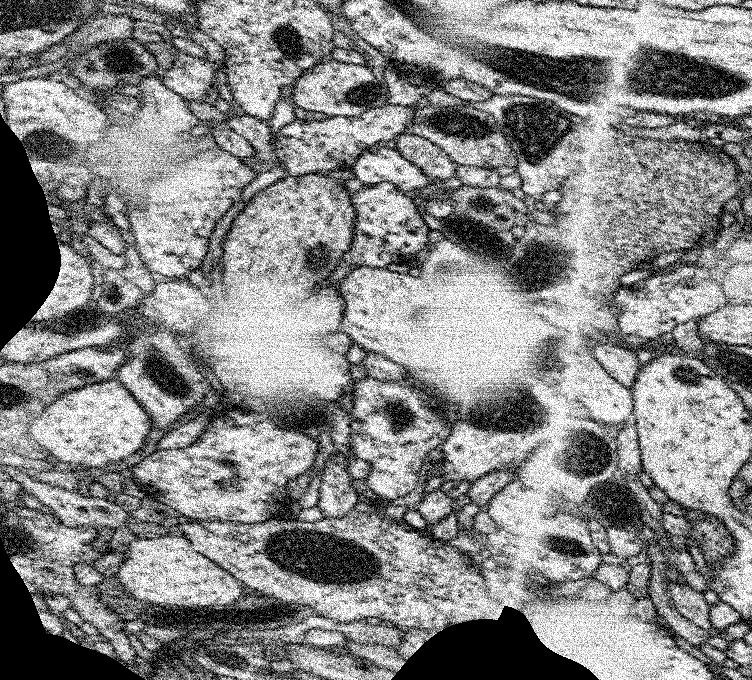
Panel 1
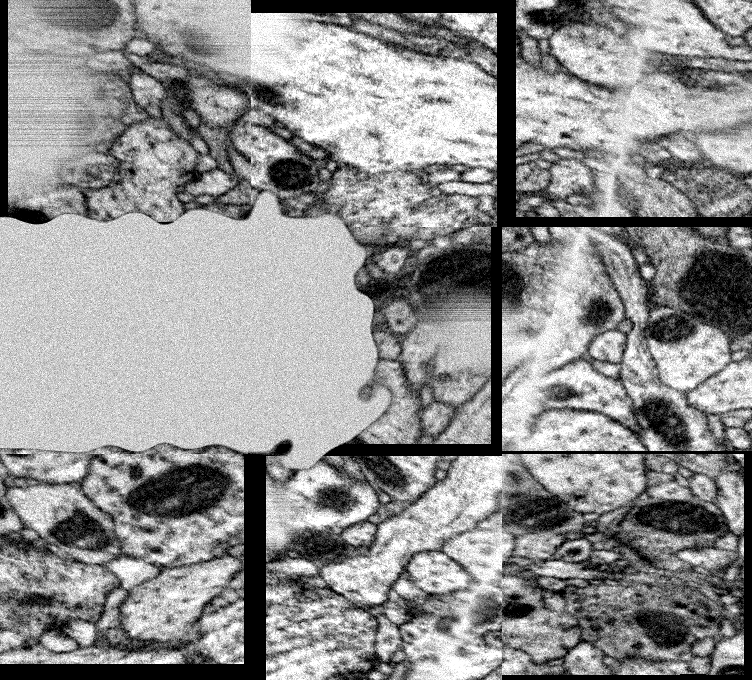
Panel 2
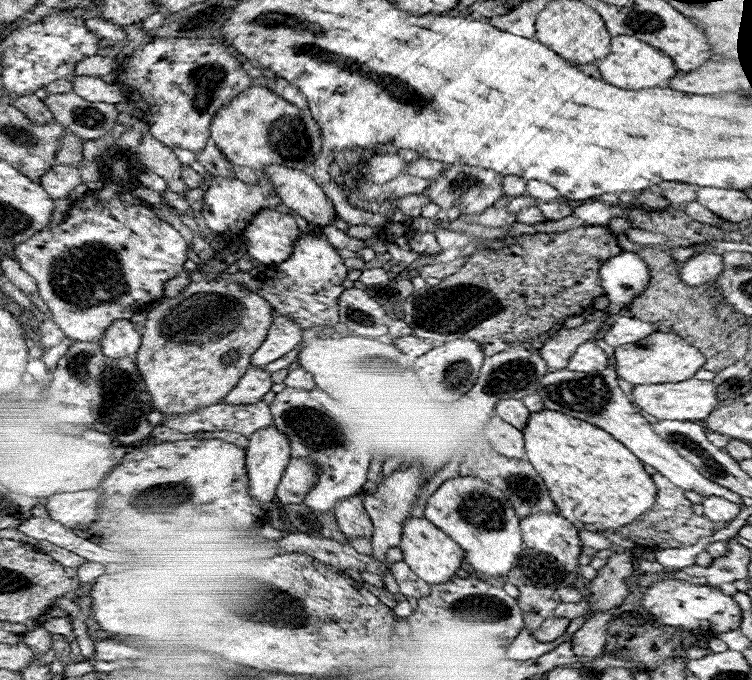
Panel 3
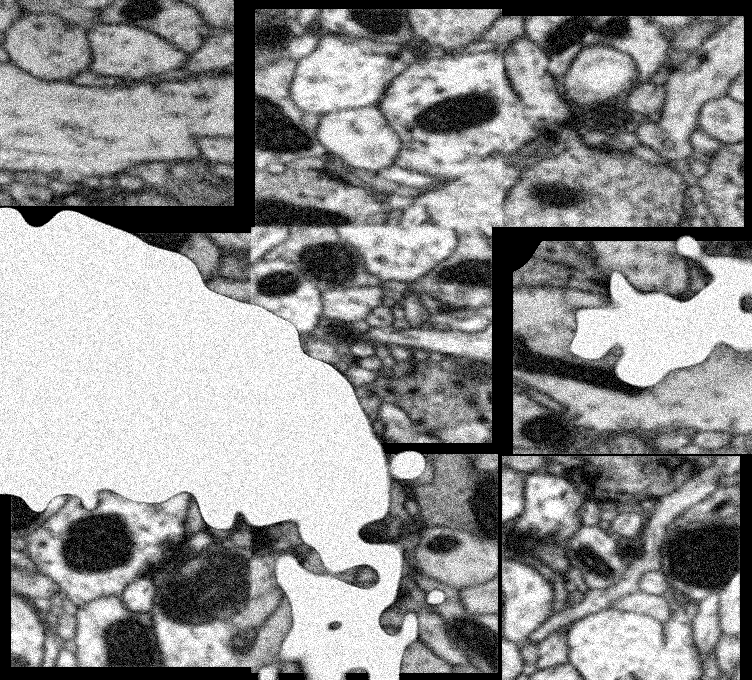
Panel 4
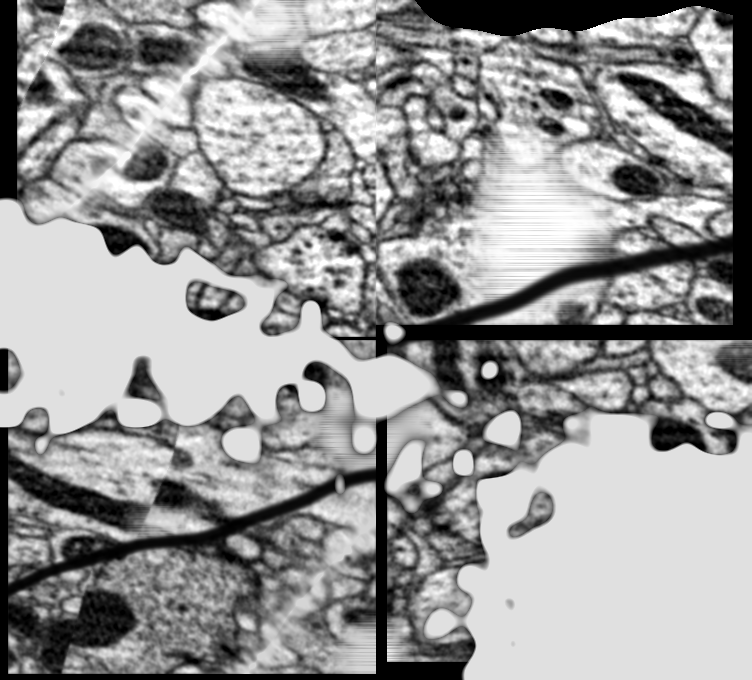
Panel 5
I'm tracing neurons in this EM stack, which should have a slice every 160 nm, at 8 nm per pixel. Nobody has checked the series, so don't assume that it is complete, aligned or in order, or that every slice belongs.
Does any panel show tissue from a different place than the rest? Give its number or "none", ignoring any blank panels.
none

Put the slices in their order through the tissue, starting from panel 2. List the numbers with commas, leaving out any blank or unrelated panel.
2, 4, 3, 5, 1

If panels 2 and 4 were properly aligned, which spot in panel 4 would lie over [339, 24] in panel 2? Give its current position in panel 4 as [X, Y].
[577, 283]

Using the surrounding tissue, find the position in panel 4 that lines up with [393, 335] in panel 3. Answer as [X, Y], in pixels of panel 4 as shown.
[651, 599]

